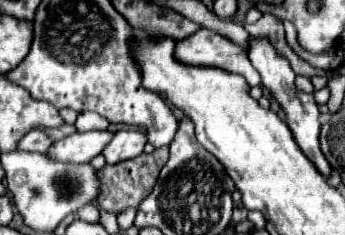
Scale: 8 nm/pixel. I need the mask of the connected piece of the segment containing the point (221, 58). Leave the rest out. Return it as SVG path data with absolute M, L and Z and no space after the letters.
M204 28L184 40L178 40L174 48L174 58L190 66L210 66L240 74L250 86L260 84L260 76L252 68L248 54L242 52L236 44L230 44L230 40L226 40L224 36L218 36L216 32Z

